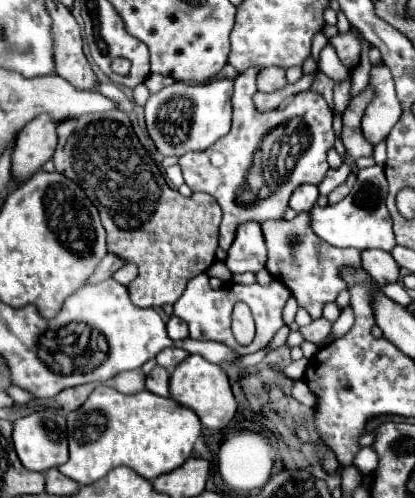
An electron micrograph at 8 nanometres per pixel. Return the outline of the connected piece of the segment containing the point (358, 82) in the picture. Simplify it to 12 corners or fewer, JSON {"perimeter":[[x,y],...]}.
{"perimeter":[[357,28],[361,40],[360,65],[353,72],[350,89],[354,98],[368,85],[371,64],[369,42]]}

